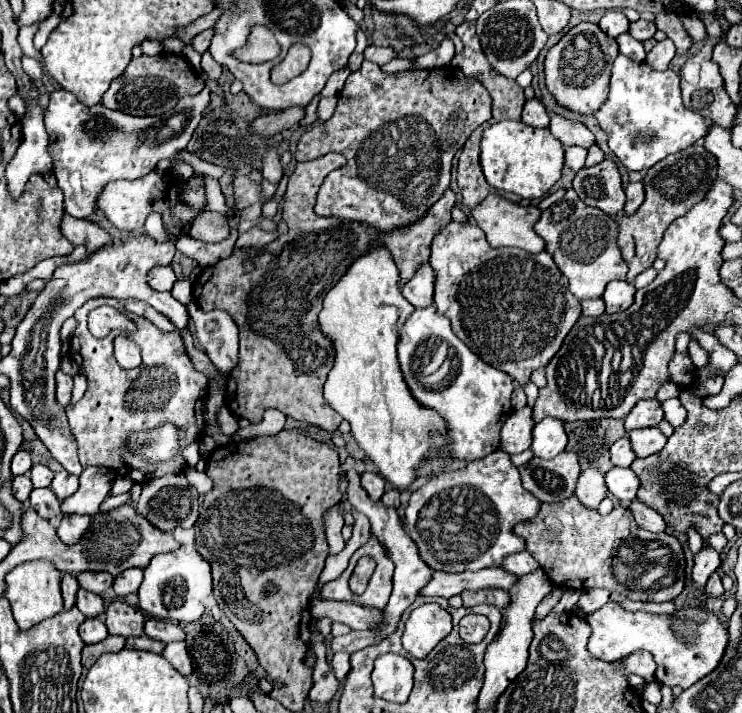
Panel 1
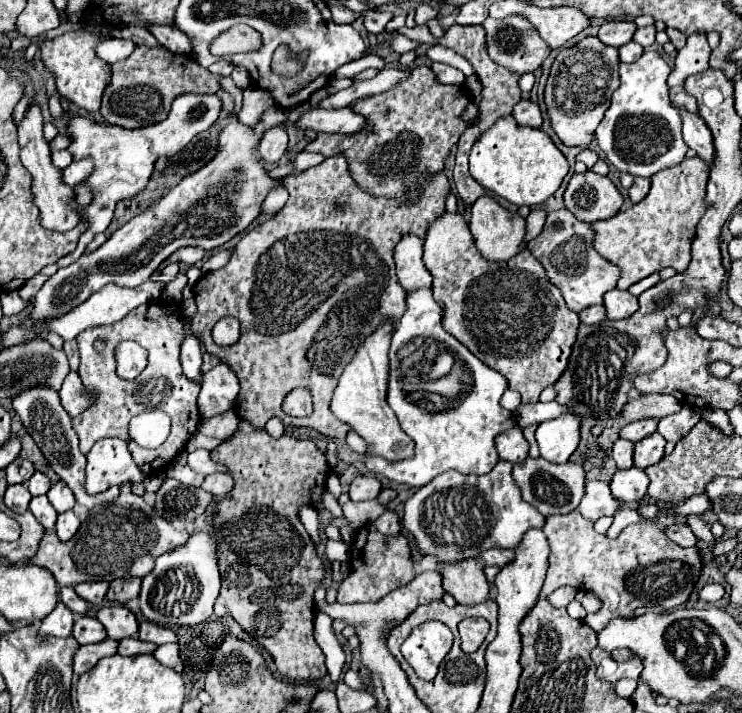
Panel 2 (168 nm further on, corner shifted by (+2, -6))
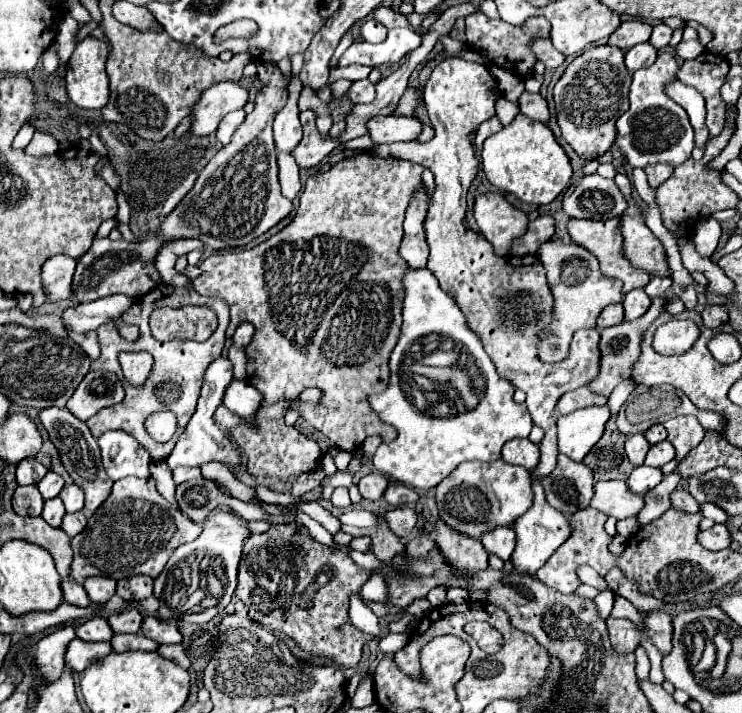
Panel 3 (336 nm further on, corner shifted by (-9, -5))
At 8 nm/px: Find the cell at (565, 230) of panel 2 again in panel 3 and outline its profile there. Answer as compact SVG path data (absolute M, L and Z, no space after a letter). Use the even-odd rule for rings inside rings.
M550 239L548 243L540 245L538 253L536 253L546 269L548 275L548 285L554 293L554 321L550 323L548 329L544 329L540 333L540 337L544 339L540 343L540 359L554 363L554 361L562 361L568 355L568 343L574 331L578 329L590 329L596 327L596 317L600 315L600 311L606 305L612 303L622 303L622 283L600 273L598 261L596 257L592 257L592 253L588 253L582 245L572 245L572 243L564 243L562 239Z

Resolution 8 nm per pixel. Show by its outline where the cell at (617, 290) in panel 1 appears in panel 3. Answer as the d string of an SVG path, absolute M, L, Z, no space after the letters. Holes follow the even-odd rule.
M632 289L630 293L624 295L624 319L634 321L644 315L650 307L650 297L644 293L644 289Z

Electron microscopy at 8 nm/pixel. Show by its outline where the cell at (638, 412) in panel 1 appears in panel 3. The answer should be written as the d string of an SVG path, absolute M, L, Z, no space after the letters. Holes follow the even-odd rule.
M652 425L652 429L648 429L648 431L644 433L644 437L648 439L648 443L650 443L650 445L664 441L664 439L666 439L666 433L664 433L664 425Z

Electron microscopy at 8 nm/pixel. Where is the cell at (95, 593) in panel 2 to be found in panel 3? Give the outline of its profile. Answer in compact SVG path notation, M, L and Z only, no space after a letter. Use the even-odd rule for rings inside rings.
M88 577L84 581L84 589L94 603L104 603L116 593L116 581L110 577Z

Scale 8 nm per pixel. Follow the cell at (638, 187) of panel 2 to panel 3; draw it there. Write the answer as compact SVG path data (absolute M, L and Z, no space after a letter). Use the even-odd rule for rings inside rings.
M660 163L660 165L648 165L644 171L646 171L646 175L648 175L648 183L652 185L652 189L658 189L658 187L672 175L674 167Z

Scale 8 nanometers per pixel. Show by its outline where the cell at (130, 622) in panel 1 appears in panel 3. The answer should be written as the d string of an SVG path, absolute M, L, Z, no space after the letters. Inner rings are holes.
M126 607L124 611L110 615L108 623L114 633L138 633L142 625L142 615L136 607Z

